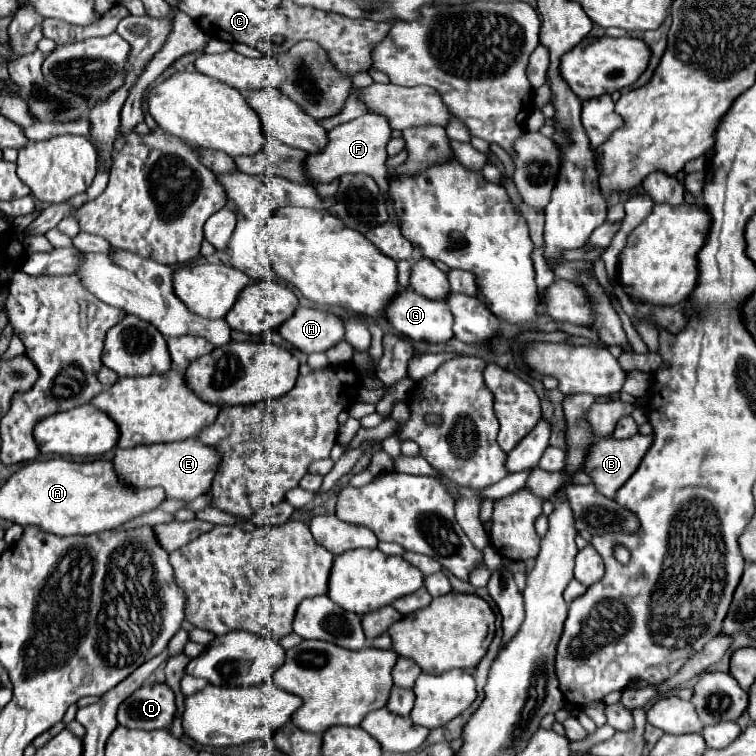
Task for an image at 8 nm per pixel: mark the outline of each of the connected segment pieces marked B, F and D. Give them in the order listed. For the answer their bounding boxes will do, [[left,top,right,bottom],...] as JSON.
[[583,435,651,497],[305,113,398,224],[117,683,177,729]]

